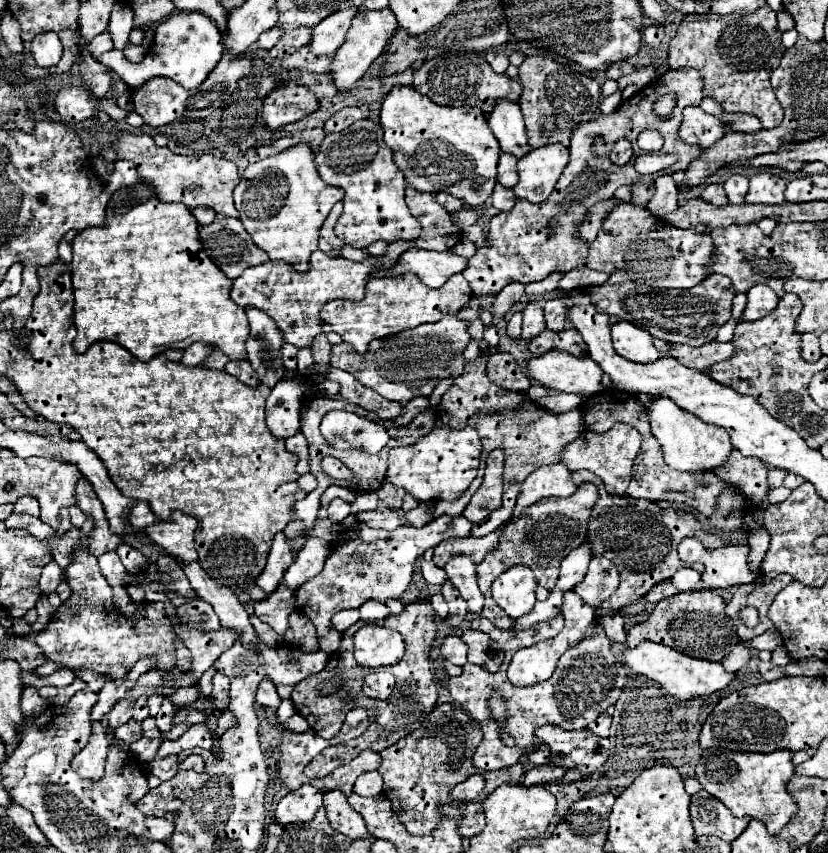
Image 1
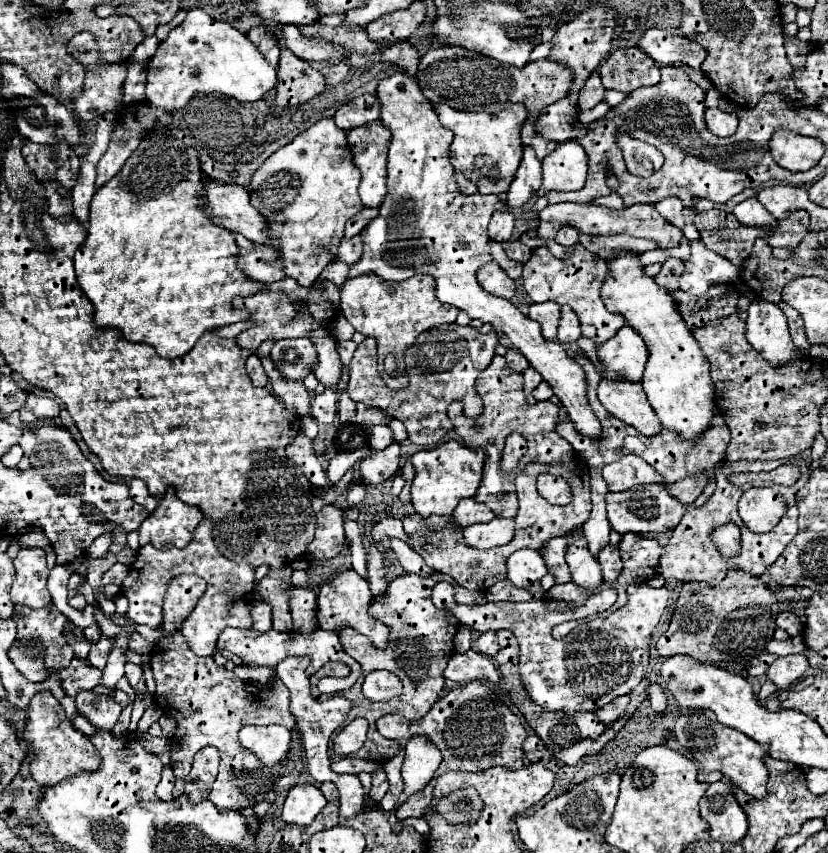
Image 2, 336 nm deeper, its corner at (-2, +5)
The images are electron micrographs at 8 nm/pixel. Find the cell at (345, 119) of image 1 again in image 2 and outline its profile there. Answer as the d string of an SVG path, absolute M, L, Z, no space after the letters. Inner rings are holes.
M364 93L356 99L352 99L350 103L342 105L336 115L336 125L344 131L350 131L354 127L360 127L364 123L370 123L370 121L378 121L380 119L380 107L378 107L378 99L376 95L370 95L370 93Z

